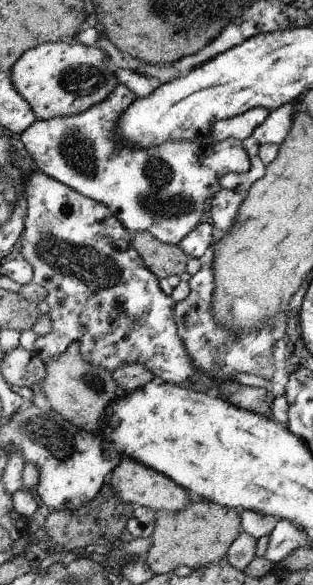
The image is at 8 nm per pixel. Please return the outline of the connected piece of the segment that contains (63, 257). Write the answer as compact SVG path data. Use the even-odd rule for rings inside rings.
M42 171L31 173L31 175L27 177L27 187L24 197L27 199L28 208L27 219L25 219L25 229L23 229L23 233L21 233L19 239L19 243L21 243L20 255L26 261L29 261L31 267L33 267L32 282L45 287L47 291L47 298L45 299L49 306L47 317L51 319L51 331L49 331L47 335L38 336L35 343L33 343L32 352L37 355L43 363L45 363L47 359L55 359L57 355L65 354L72 345L77 344L81 357L83 357L87 363L91 363L91 365L95 365L95 367L103 367L103 369L107 369L107 371L111 373L118 370L119 367L127 365L127 363L139 363L139 365L143 365L143 367L149 368L157 380L171 384L198 386L198 388L204 388L206 391L220 395L221 397L226 396L226 401L238 407L243 407L243 409L247 409L247 411L253 411L253 413L263 415L263 417L272 417L271 406L267 403L267 389L247 387L239 383L233 383L233 381L219 383L219 381L213 381L207 373L195 369L195 365L191 363L191 359L189 359L189 355L187 355L186 347L183 347L182 337L178 335L177 321L174 319L174 307L177 304L171 296L167 296L166 293L162 291L158 277L146 267L145 261L139 256L139 253L131 247L131 233L119 222L118 217L110 211L109 207L106 207L103 203L98 203L97 200L82 195L81 192L74 191L74 189L59 183L58 180L51 179L51 177L44 175Z

